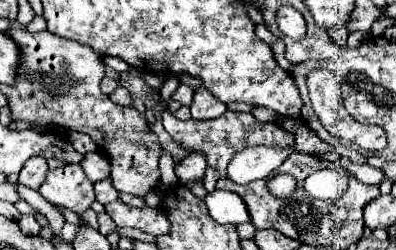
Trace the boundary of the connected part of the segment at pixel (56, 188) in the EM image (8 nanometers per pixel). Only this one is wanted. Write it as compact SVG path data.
M69 163L61 169L49 171L39 193L55 205L65 205L77 215L87 211L95 201L93 183L87 179L79 163Z

